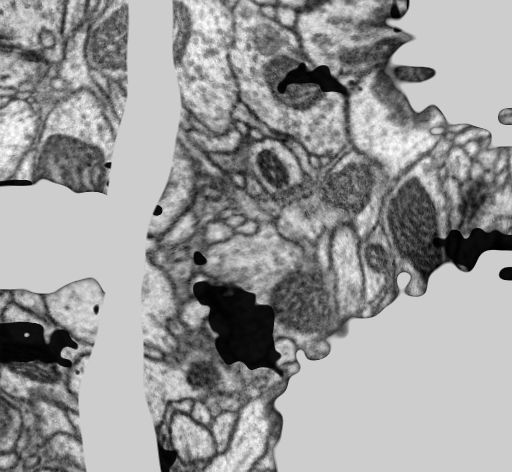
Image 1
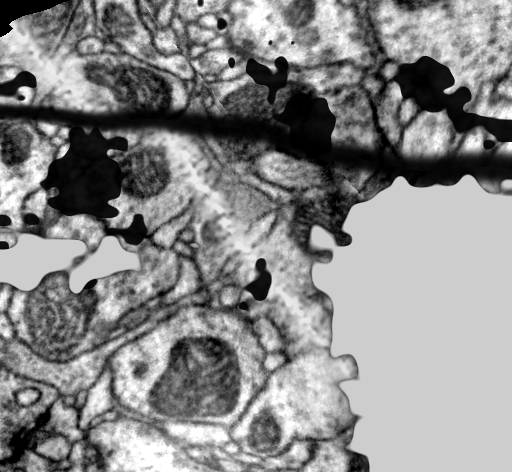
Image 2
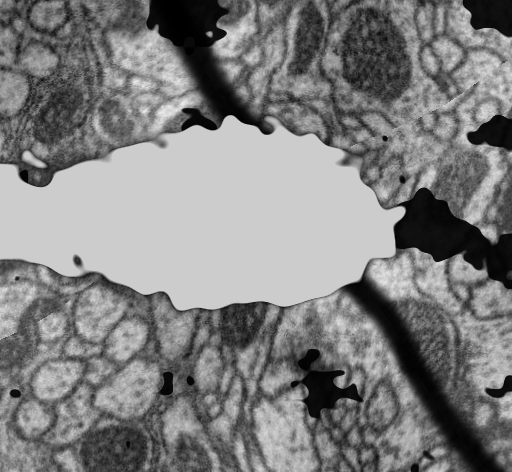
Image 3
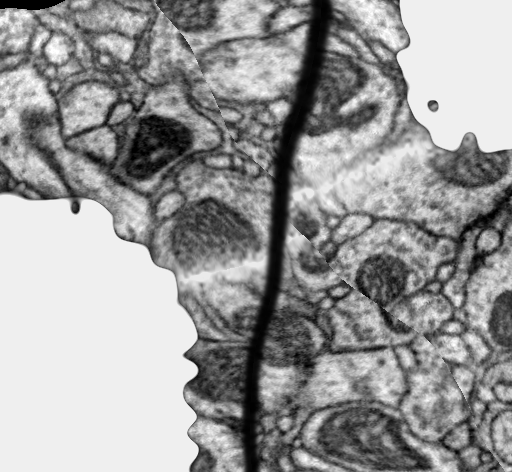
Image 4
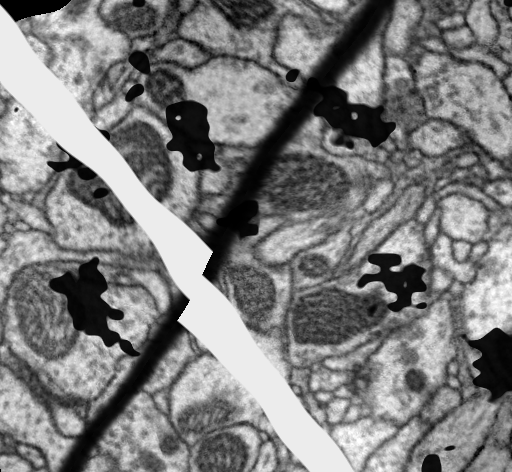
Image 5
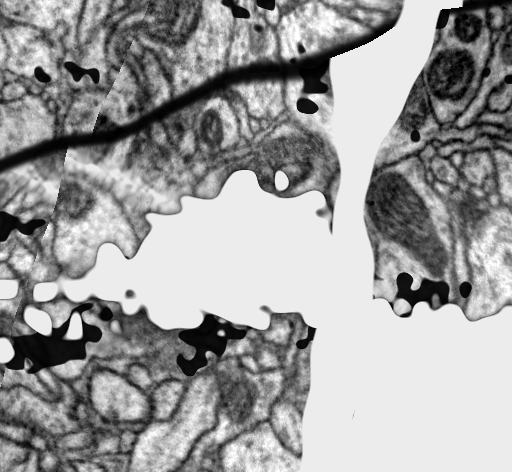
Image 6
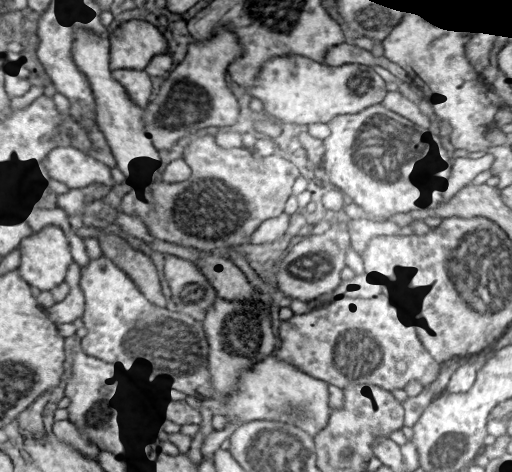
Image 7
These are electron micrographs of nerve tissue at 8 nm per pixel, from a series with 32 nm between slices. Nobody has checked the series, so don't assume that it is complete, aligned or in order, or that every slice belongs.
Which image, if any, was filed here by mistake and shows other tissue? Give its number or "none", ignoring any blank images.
3

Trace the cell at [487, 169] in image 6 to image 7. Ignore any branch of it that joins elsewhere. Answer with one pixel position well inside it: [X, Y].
[183, 442]

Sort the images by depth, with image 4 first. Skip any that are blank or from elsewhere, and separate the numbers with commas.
4, 7, 2, 5, 1, 6

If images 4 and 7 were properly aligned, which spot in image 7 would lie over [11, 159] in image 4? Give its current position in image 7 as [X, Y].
[57, 71]

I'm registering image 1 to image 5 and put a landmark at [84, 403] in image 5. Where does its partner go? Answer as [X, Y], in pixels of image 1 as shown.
[229, 4]

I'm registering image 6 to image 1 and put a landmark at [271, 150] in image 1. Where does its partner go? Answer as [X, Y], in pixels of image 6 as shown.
[217, 110]

